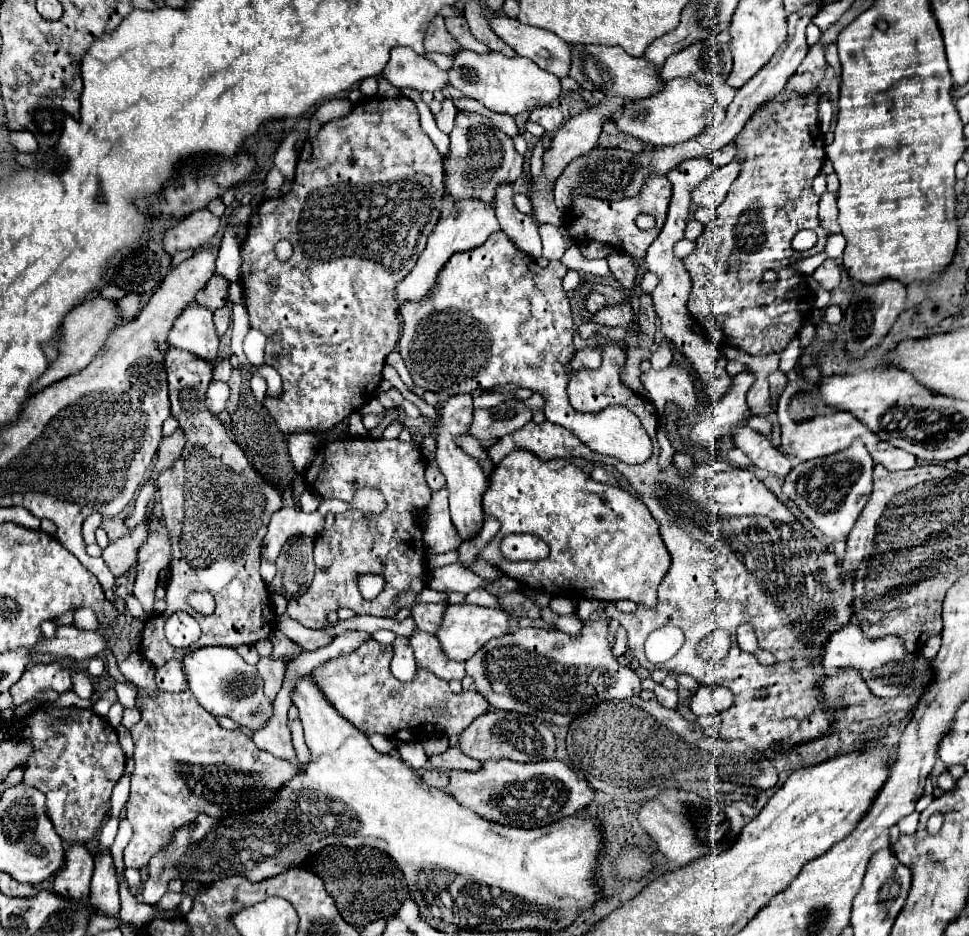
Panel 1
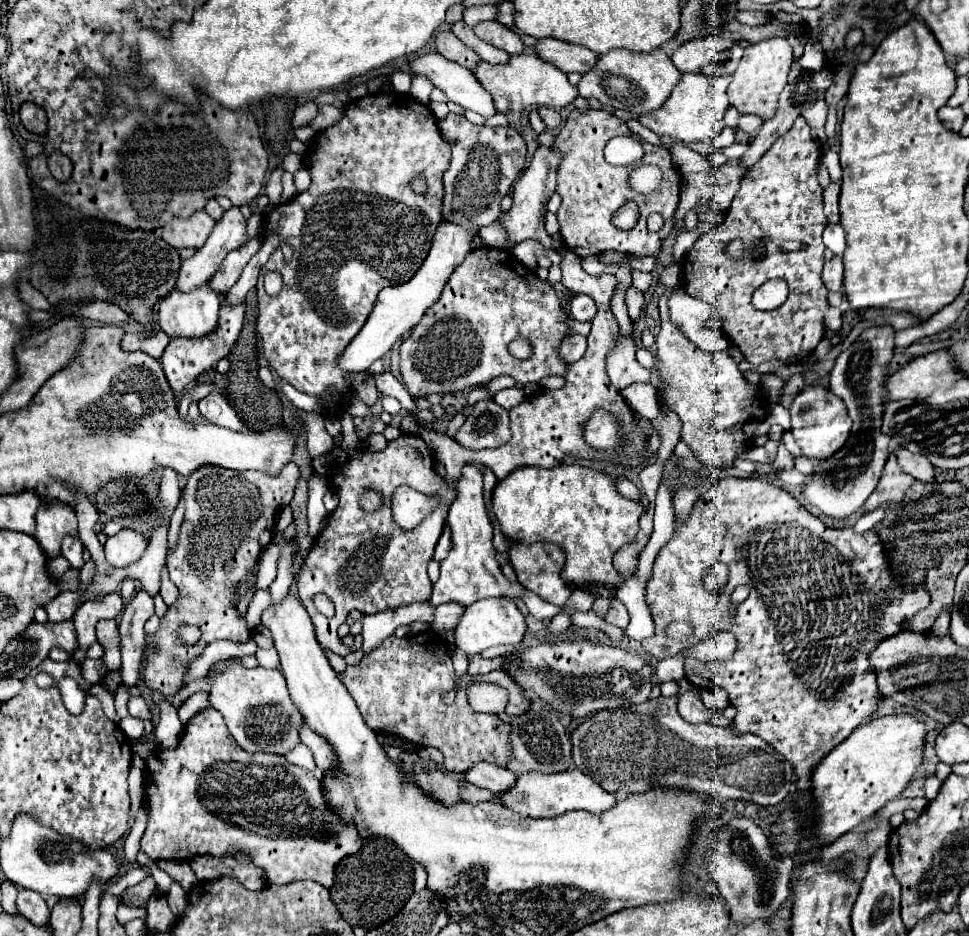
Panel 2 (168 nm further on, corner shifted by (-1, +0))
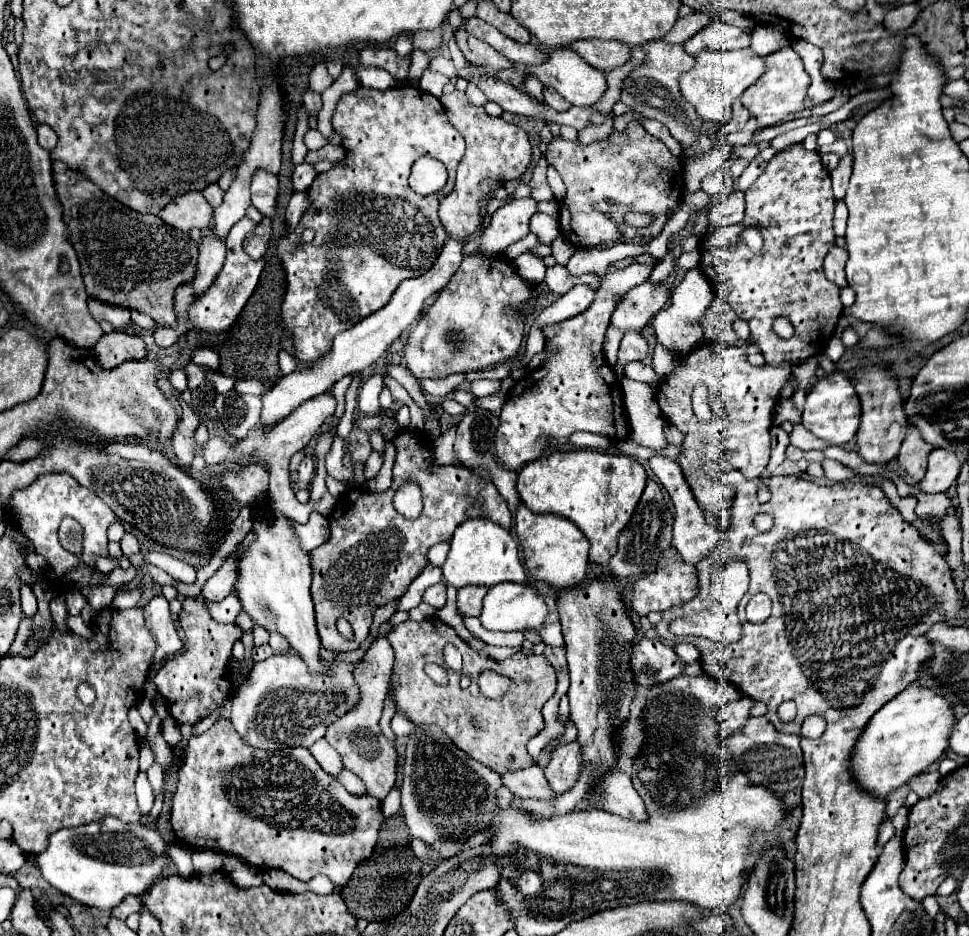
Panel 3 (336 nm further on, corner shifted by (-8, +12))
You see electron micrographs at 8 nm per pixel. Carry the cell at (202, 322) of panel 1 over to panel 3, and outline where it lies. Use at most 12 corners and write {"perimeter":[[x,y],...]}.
{"perimeter":[[211,231],[201,241],[195,297],[213,285],[225,263],[225,241]]}

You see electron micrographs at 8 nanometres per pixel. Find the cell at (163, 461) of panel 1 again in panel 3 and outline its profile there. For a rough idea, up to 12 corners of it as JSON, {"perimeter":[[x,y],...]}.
{"perimeter":[[131,531],[119,541],[127,557],[139,553],[139,541]]}

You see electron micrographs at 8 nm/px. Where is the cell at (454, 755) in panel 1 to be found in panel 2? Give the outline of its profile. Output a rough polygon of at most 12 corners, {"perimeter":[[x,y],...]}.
{"perimeter":[[476,763],[464,779],[494,795],[516,785],[504,767]]}

